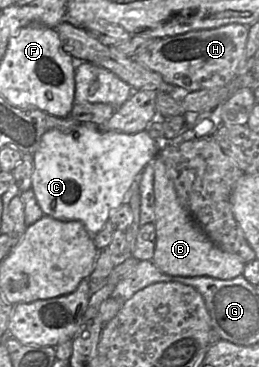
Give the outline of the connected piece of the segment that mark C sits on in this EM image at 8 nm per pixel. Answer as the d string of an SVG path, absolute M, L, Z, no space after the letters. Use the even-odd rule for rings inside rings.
M83 123L69 131L48 130L33 153L34 168L31 189L44 213L58 220L79 220L87 231L95 235L108 221L111 213L123 204L127 191L143 169L161 151L161 144L142 130L135 134L110 131L93 123Z

